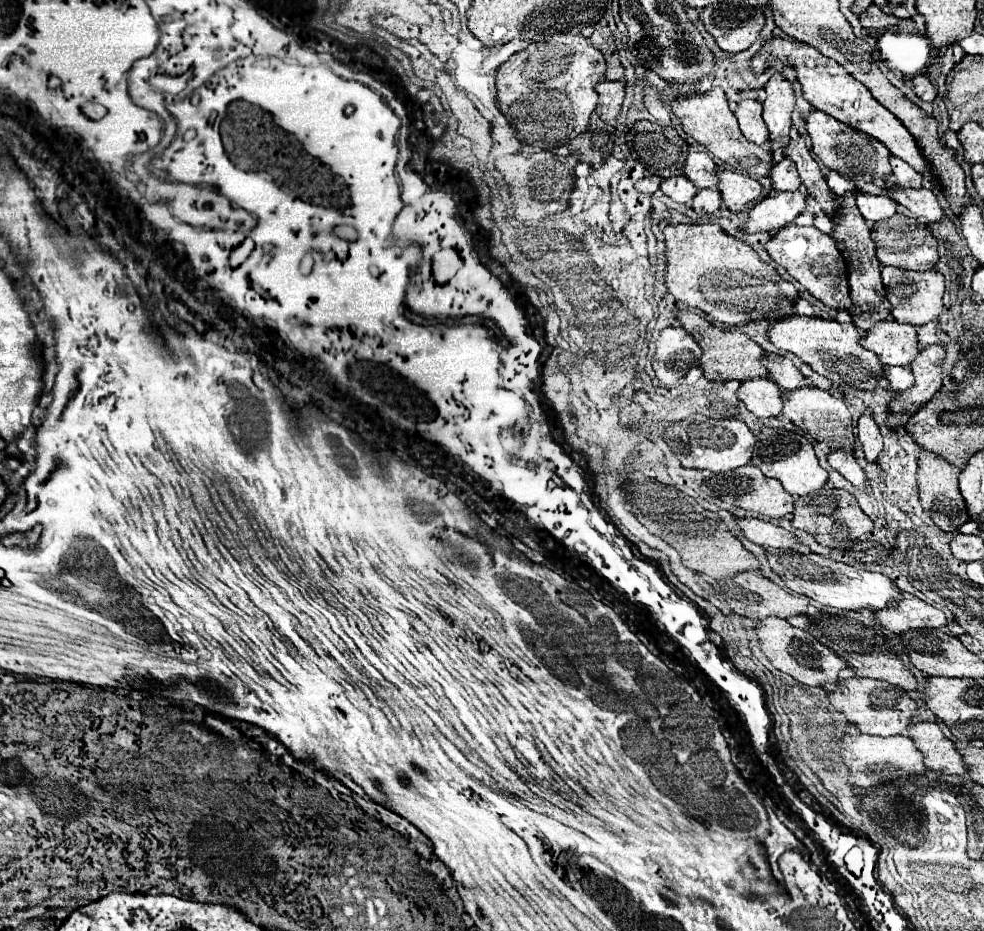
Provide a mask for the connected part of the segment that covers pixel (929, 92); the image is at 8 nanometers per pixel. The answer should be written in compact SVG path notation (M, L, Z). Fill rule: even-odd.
M916 75L916 77L912 77L912 91L922 99L922 101L934 101L936 99L936 87L928 81L928 77L924 77L924 75Z

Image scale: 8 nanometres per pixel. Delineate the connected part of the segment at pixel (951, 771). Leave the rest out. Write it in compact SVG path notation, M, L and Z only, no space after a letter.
M916 723L908 729L906 737L910 737L916 745L916 749L924 755L924 765L926 769L932 769L932 771L940 771L944 775L966 775L966 767L962 763L962 757L958 755L954 743L950 739L944 737L940 725L936 723Z

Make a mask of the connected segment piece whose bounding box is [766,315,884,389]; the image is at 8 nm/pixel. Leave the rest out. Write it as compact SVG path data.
M788 315L778 319L766 331L768 341L782 351L794 353L806 365L810 365L818 375L828 377L838 387L854 387L854 389L876 389L876 377L882 379L884 367L878 365L874 353L862 349L858 345L858 337L862 333L852 323L838 323L834 319L816 319L802 315Z

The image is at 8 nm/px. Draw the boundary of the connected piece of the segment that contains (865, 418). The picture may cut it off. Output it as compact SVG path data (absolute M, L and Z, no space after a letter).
M864 413L858 421L858 439L864 451L864 457L868 463L874 463L878 455L882 453L882 435L878 431L878 425L874 423L872 413Z

